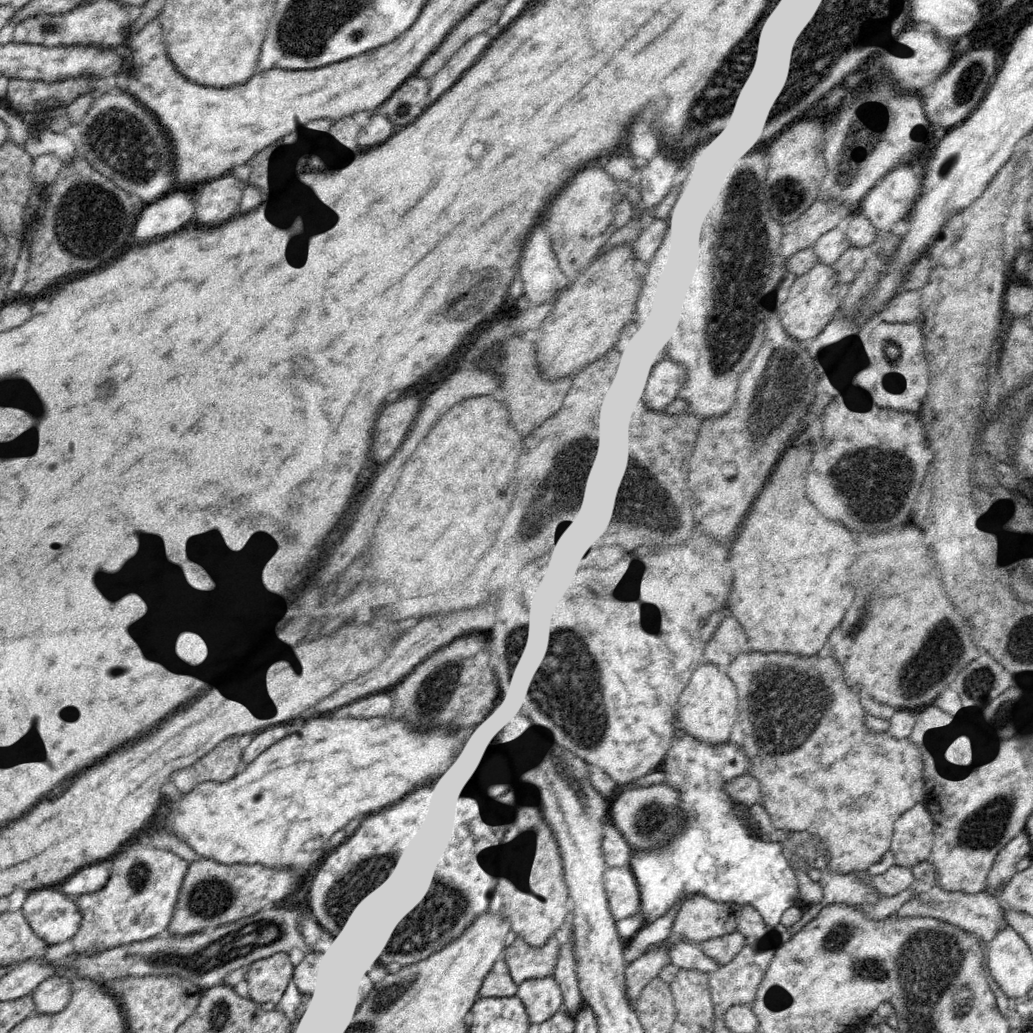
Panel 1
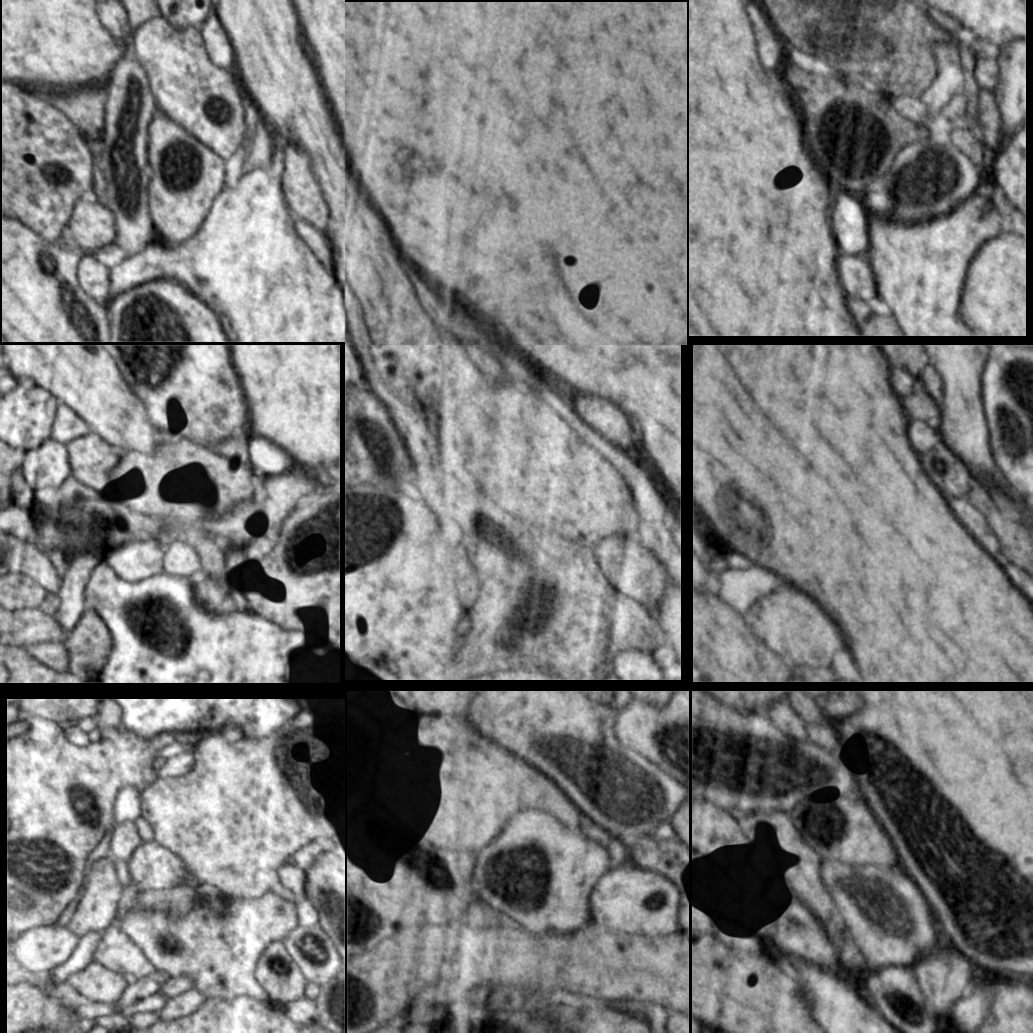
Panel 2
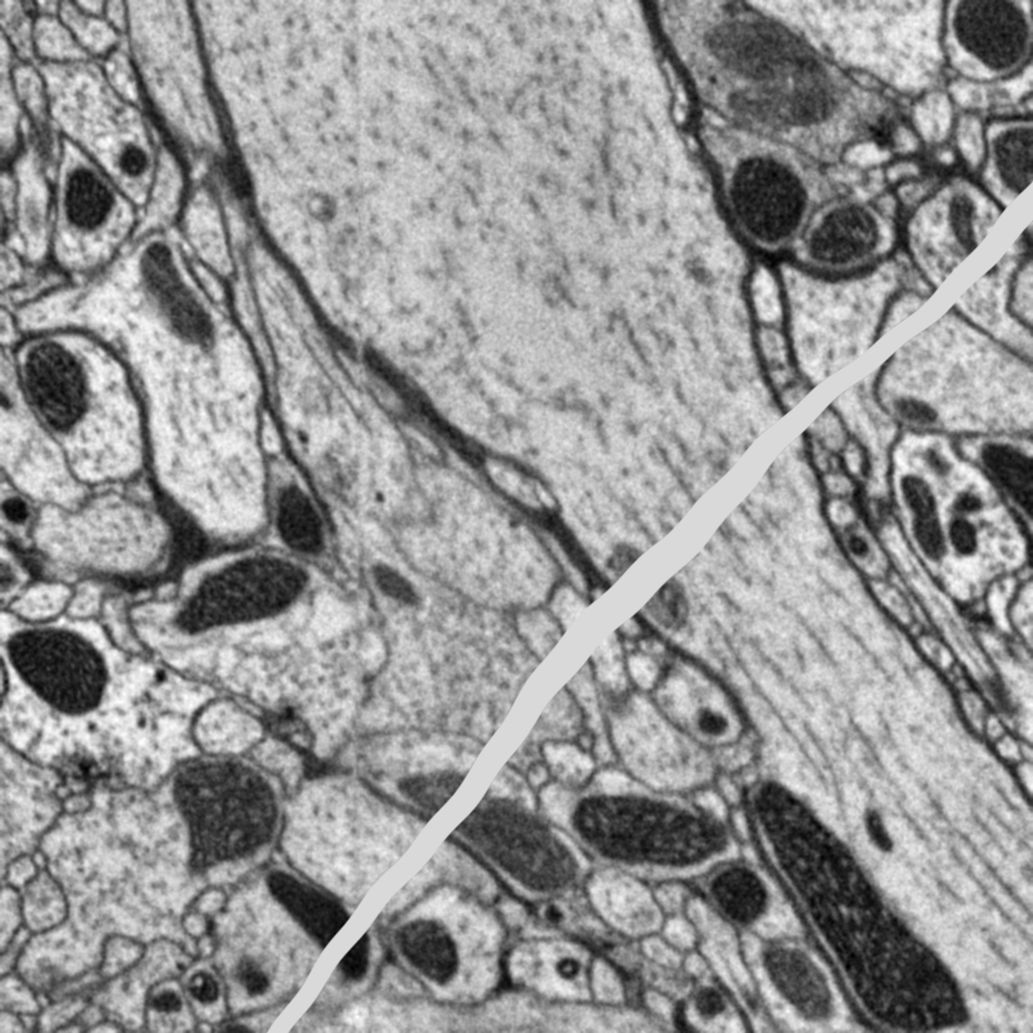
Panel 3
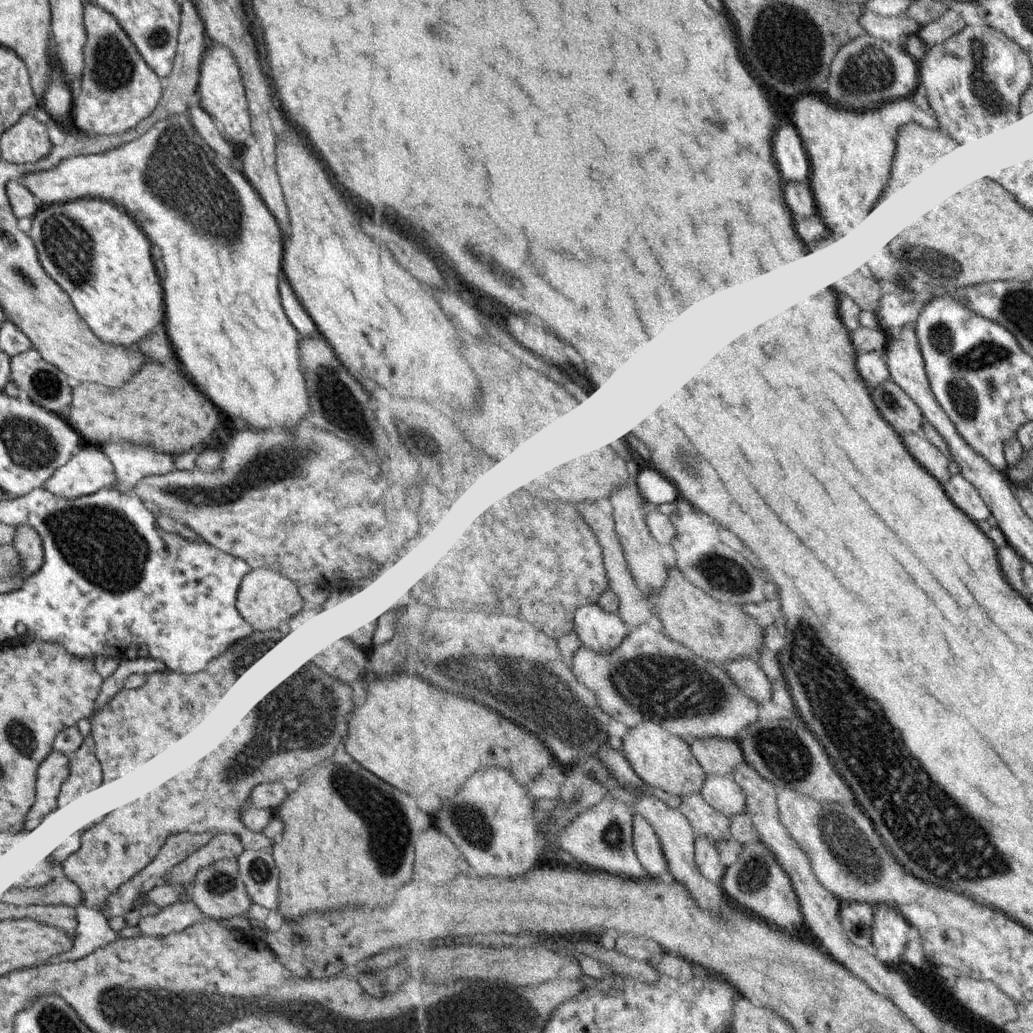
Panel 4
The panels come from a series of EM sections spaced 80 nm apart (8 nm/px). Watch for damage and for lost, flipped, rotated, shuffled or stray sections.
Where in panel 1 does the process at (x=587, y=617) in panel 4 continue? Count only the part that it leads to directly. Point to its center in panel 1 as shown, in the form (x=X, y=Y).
(x=665, y=378)

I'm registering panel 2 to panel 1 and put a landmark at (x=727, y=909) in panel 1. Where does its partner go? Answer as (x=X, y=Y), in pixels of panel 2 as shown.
(x=104, y=671)

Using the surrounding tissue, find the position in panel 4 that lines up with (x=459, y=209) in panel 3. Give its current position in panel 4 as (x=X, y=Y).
(x=473, y=60)

